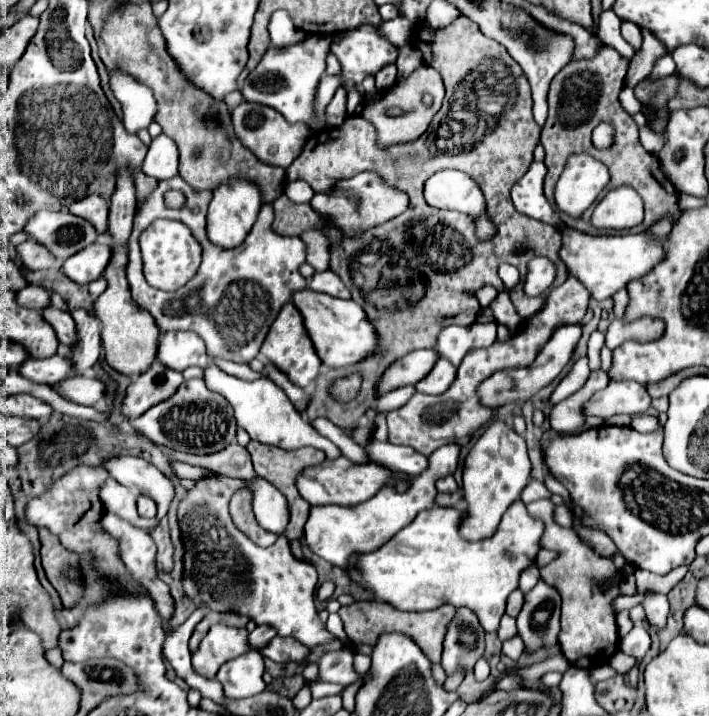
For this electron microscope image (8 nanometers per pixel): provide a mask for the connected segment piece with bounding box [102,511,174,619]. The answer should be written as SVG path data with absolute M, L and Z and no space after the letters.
M108 513L102 517L102 527L106 527L106 531L110 531L110 535L114 535L114 539L118 539L118 547L122 547L122 561L126 563L126 569L132 573L132 577L136 581L140 581L148 591L150 595L154 597L156 601L156 609L158 613L164 617L164 619L170 619L174 607L172 607L172 597L170 597L170 591L168 591L168 585L162 583L160 579L156 579L156 567L154 567L154 555L156 555L156 545L154 541L150 539L150 535L138 527L134 527L132 523L120 519L118 515L114 513Z

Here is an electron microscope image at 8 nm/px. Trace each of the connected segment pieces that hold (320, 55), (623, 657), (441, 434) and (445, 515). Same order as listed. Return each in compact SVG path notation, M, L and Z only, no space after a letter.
M312 35L306 41L290 47L270 47L258 67L248 75L242 95L250 103L262 103L286 117L290 123L306 123L312 131L324 129L326 119L314 115L314 91L326 71L326 55L330 51L328 35Z
M618 651L618 653L608 661L608 665L610 665L614 671L618 671L618 673L626 673L626 671L632 669L636 663L638 663L638 661L636 661L634 657L630 657L630 655L622 653L622 651Z
M570 275L564 285L550 291L544 309L540 313L536 313L532 319L528 319L528 323L524 323L520 327L520 331L514 333L514 337L510 337L504 343L496 341L494 345L490 345L486 349L470 351L464 357L462 365L458 367L456 381L452 383L452 387L446 393L436 395L436 397L416 393L404 407L390 411L388 413L388 423L390 423L388 441L396 443L396 445L408 445L426 457L432 455L438 447L442 447L446 443L466 445L472 439L472 435L478 431L478 427L482 427L492 417L496 417L496 411L480 405L478 395L476 395L478 385L486 377L490 377L494 371L500 371L506 367L530 365L534 361L534 357L538 355L538 351L544 347L544 343L550 339L550 335L554 333L556 327L582 321L582 317L588 309L588 301L590 301L590 291L586 291L586 287L582 287L582 283Z
M518 499L504 513L496 533L482 541L468 541L460 535L460 523L466 517L460 509L444 509L434 507L416 515L416 519L402 531L398 531L390 541L386 541L378 551L366 553L360 559L354 559L348 575L362 587L370 589L374 597L392 603L402 611L430 611L440 605L468 607L480 619L480 625L488 633L496 633L500 619L504 615L508 595L518 587L518 577L524 569L534 565L536 555L540 551L540 537L544 531L544 523L536 517L530 517L526 505Z

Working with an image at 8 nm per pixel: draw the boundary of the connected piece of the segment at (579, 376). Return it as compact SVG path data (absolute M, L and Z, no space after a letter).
M580 357L580 359L574 363L572 371L570 371L570 373L560 381L560 385L552 391L550 403L552 403L552 405L554 405L554 403L560 403L562 399L566 399L566 397L570 397L574 391L578 391L578 389L586 383L588 373L590 373L590 369L588 369L588 359L586 359L586 357Z

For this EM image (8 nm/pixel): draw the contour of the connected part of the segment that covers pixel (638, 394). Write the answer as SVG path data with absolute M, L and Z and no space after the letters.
M610 381L606 389L598 391L596 395L592 395L592 399L588 403L584 403L582 413L586 417L596 415L596 417L608 419L612 415L640 415L640 413L646 413L648 409L650 409L650 395L648 395L646 387L642 387L636 381Z

